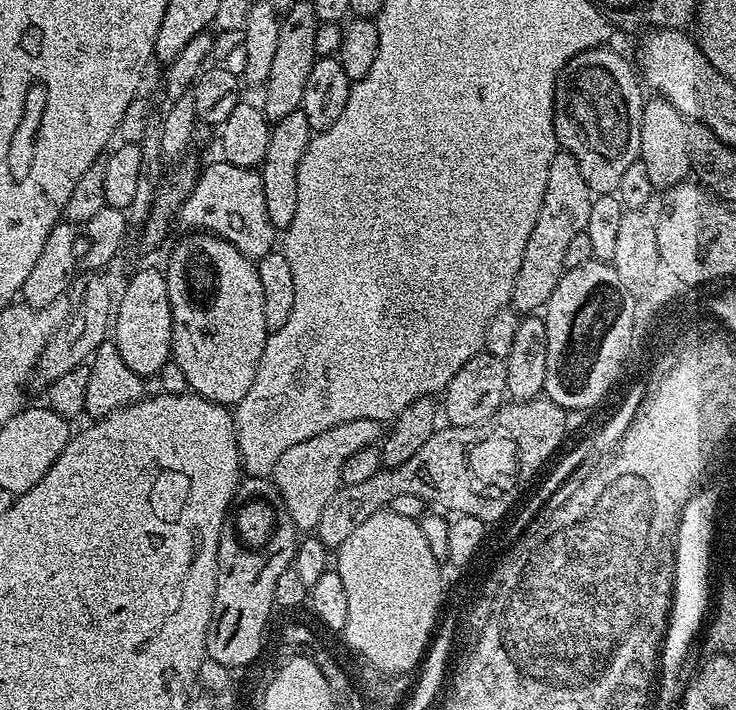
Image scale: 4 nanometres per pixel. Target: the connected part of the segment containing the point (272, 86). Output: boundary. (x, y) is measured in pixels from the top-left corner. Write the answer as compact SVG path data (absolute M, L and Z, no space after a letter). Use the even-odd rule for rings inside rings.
M306 4L302 8L294 6L285 15L287 15L286 18L283 17L280 22L278 42L275 46L270 72L267 75L267 82L262 86L263 102L260 102L264 117L272 122L299 109L303 88L314 63L312 36L316 19L311 7ZM284 56L288 56L288 60L284 60Z

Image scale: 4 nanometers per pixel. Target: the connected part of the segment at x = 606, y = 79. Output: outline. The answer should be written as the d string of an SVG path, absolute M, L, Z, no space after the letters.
M608 46L586 48L574 54L556 74L552 102L554 140L580 167L589 189L596 194L615 193L622 170L630 161L628 143L632 124L628 121L628 87L634 80L629 64Z

